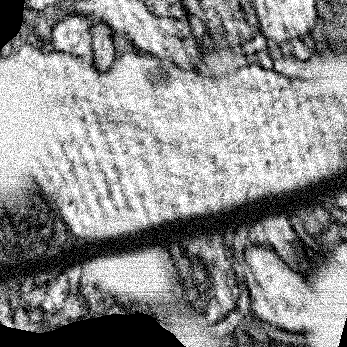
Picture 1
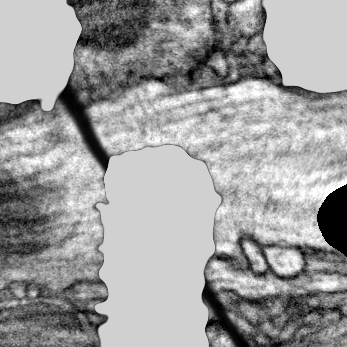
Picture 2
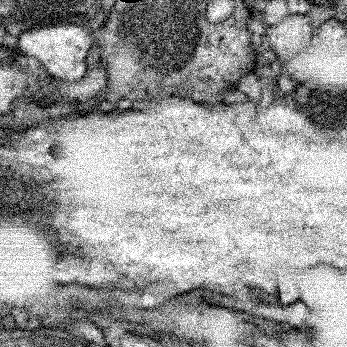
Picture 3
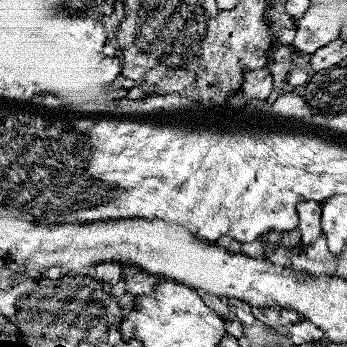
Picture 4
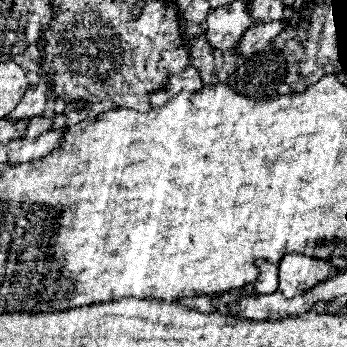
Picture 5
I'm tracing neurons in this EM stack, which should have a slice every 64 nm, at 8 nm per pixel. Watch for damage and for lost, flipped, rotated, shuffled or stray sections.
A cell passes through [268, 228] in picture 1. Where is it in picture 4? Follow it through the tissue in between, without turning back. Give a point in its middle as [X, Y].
[108, 71]

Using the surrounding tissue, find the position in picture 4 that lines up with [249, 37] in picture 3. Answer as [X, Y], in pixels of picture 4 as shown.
[263, 30]

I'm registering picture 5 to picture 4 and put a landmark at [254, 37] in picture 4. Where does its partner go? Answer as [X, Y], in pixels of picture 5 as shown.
[168, 46]

